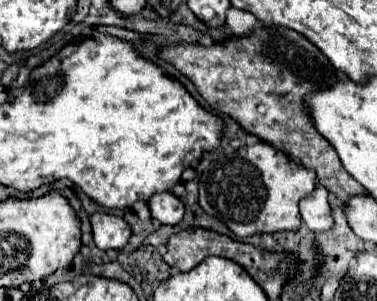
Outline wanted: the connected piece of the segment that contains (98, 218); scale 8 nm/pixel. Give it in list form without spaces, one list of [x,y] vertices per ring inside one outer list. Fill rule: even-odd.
[[[97,212],[89,218],[89,222],[93,230],[93,242],[99,250],[121,250],[131,236],[129,224],[119,216]]]

